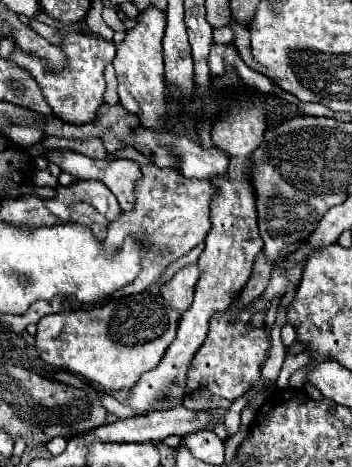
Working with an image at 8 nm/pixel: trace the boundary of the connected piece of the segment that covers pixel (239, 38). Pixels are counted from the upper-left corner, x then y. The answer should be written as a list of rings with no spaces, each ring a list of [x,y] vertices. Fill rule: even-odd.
[[[232,18],[230,27],[235,37],[235,47],[237,48],[242,60],[253,70],[262,72],[263,67],[254,60],[250,48],[250,34],[246,27],[239,25]]]

